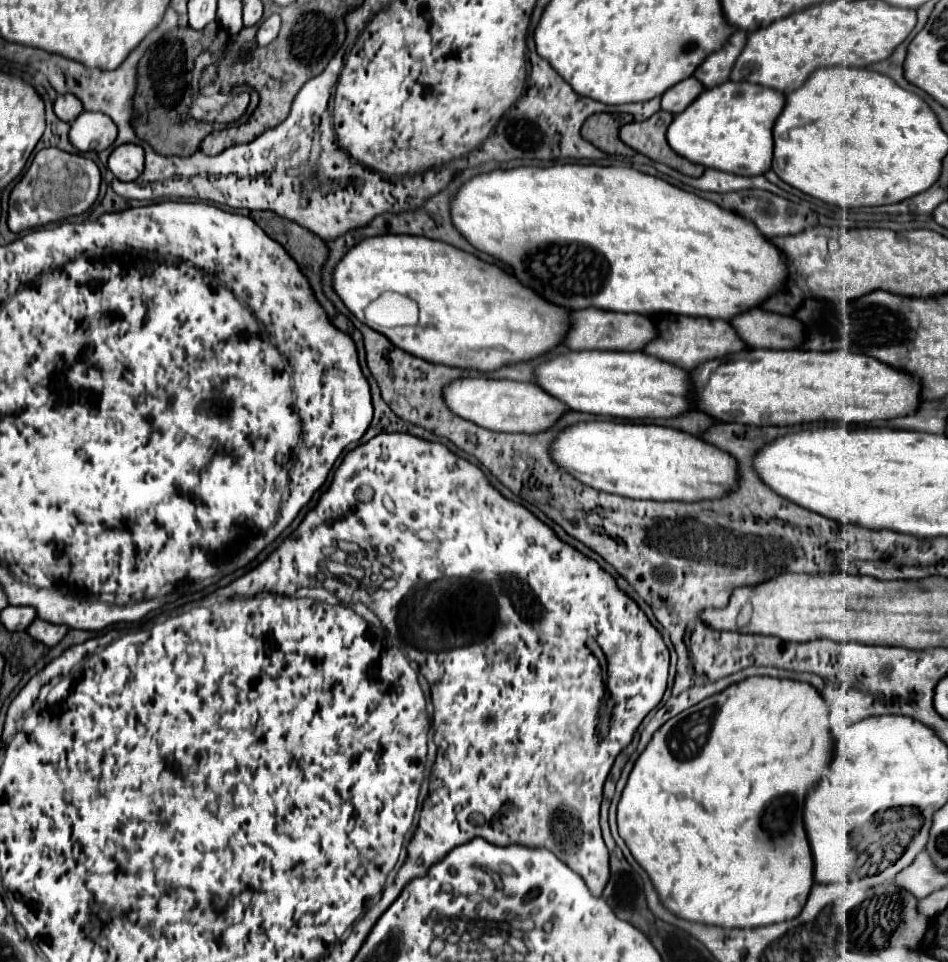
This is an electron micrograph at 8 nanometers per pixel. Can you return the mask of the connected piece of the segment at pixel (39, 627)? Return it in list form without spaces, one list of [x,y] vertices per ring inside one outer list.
[[[35,618],[33,620],[33,624],[27,628],[27,632],[35,638],[35,640],[39,640],[39,642],[43,642],[45,646],[57,646],[61,640],[63,640],[63,636],[69,632],[69,626],[65,626],[65,624],[51,624],[51,622],[47,622],[47,620],[41,620],[41,618]]]

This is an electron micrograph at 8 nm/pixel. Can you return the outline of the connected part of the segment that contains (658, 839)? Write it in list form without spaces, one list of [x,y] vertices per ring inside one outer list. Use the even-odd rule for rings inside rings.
[[[769,676],[745,678],[725,688],[723,692],[713,694],[701,700],[699,704],[683,710],[673,720],[667,720],[653,734],[645,752],[637,758],[619,800],[617,806],[619,836],[625,840],[633,858],[649,874],[663,906],[669,908],[675,916],[681,916],[691,922],[715,924],[721,928],[755,928],[795,918],[803,910],[809,890],[813,886],[813,856],[803,826],[803,804],[807,794],[829,772],[833,758],[835,758],[835,736],[831,734],[829,728],[829,706],[811,684]]]

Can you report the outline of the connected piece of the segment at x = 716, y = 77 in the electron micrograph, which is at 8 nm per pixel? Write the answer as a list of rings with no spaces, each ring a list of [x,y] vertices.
[[[737,30],[737,32],[727,40],[727,44],[723,46],[723,50],[711,54],[711,56],[695,70],[697,80],[703,82],[705,88],[713,88],[713,86],[719,86],[719,84],[723,84],[723,82],[729,80],[731,68],[733,68],[737,56],[741,54],[747,36],[749,36],[749,34],[747,34],[745,30]]]

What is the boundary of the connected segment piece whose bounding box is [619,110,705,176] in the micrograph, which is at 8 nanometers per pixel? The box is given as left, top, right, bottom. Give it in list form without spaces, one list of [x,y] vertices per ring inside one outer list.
[[[659,110],[657,114],[653,114],[651,118],[643,120],[643,122],[625,124],[619,134],[627,146],[645,154],[647,158],[651,158],[655,162],[663,162],[687,176],[701,176],[705,170],[701,164],[693,164],[687,158],[675,154],[671,150],[671,146],[667,144],[665,130],[671,124],[671,120],[673,120],[671,112]]]

